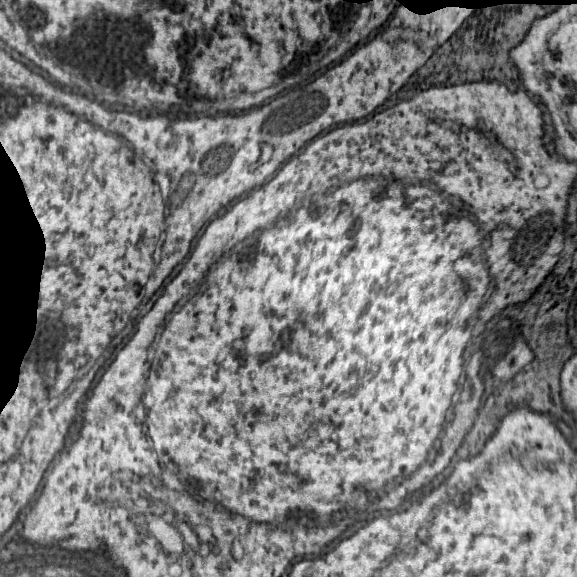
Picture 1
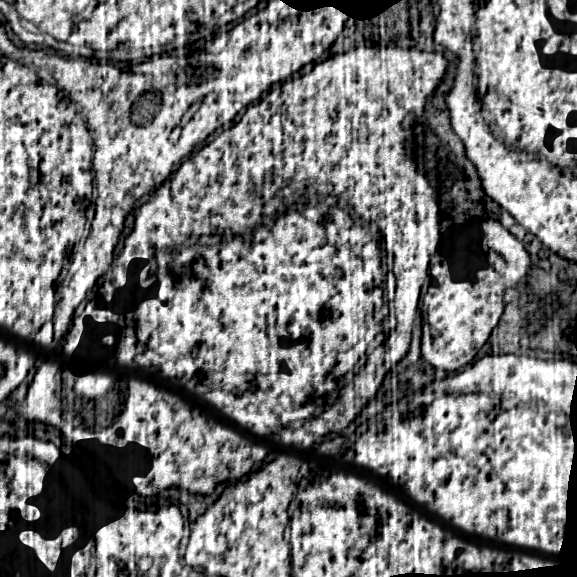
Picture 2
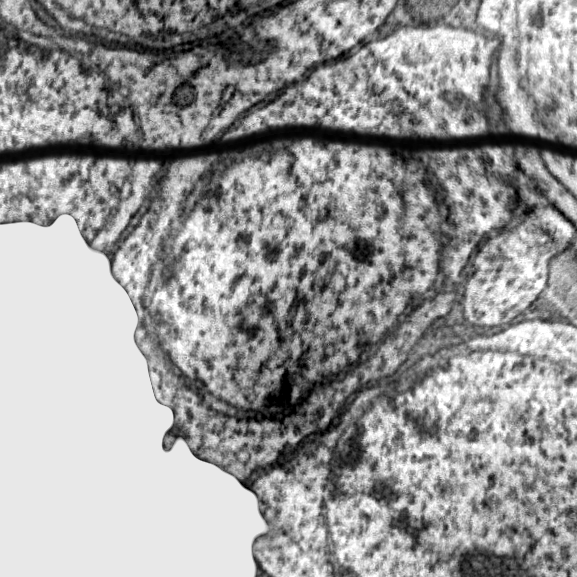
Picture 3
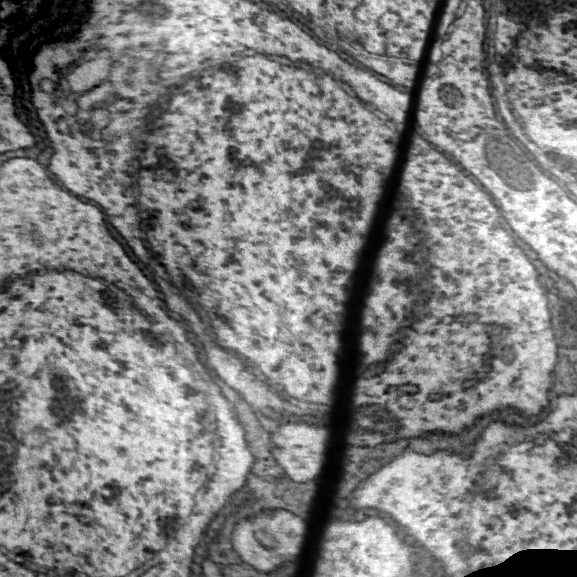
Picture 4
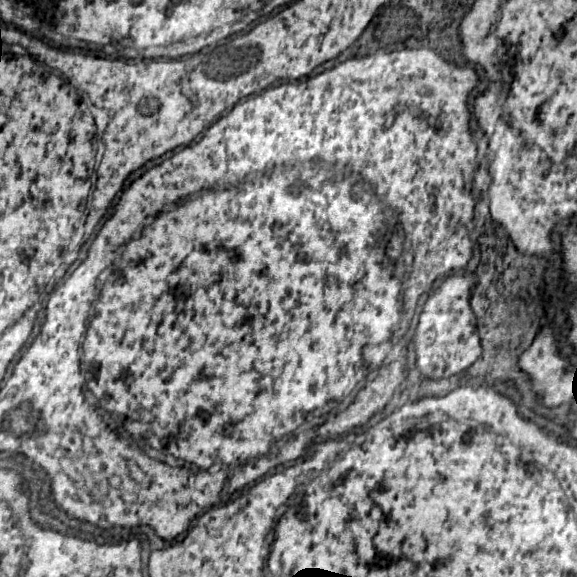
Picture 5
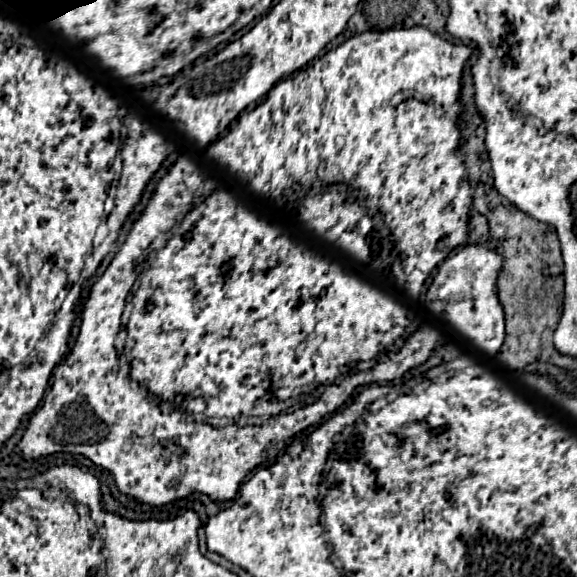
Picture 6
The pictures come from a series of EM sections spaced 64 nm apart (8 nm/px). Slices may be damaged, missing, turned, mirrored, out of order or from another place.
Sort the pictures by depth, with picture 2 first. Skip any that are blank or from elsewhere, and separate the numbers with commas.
2, 3, 6, 5, 4, 1

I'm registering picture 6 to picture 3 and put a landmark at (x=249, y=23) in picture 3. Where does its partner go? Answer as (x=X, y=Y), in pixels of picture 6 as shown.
(x=213, y=49)

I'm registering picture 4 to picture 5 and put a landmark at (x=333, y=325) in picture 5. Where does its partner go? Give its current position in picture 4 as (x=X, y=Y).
(x=317, y=327)

